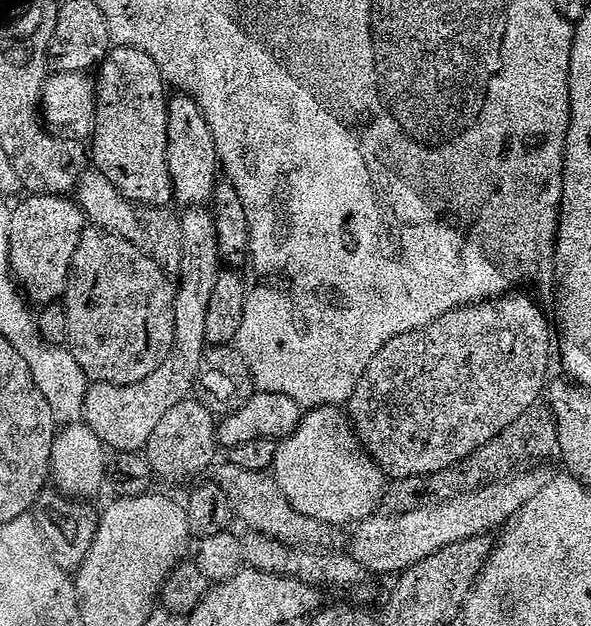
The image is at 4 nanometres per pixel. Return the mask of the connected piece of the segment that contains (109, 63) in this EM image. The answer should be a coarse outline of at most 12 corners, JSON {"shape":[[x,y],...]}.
{"shape":[[158,62],[98,69],[95,171],[137,206],[173,203]]}

